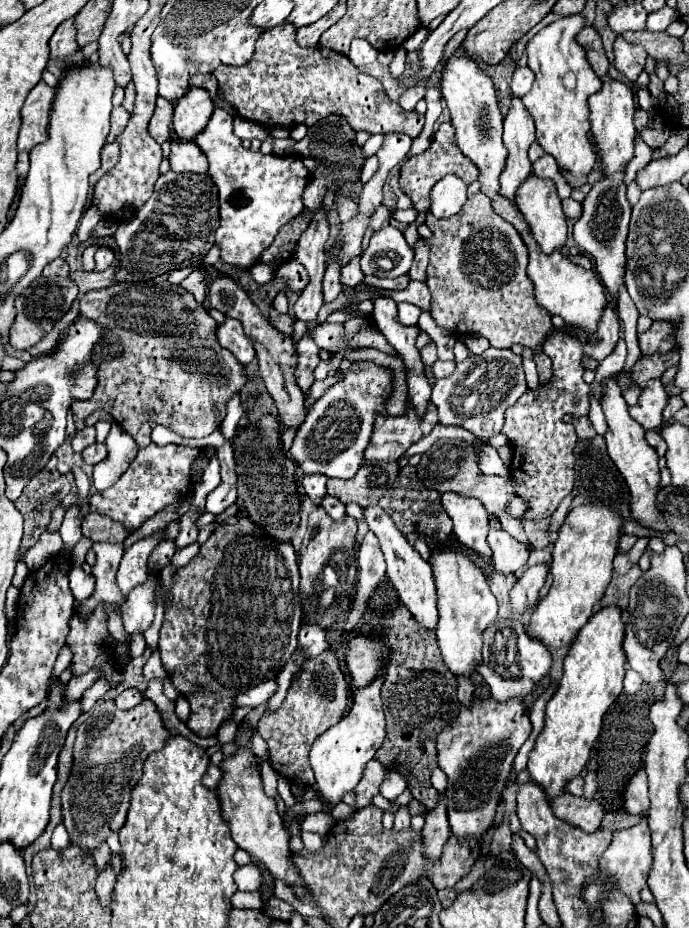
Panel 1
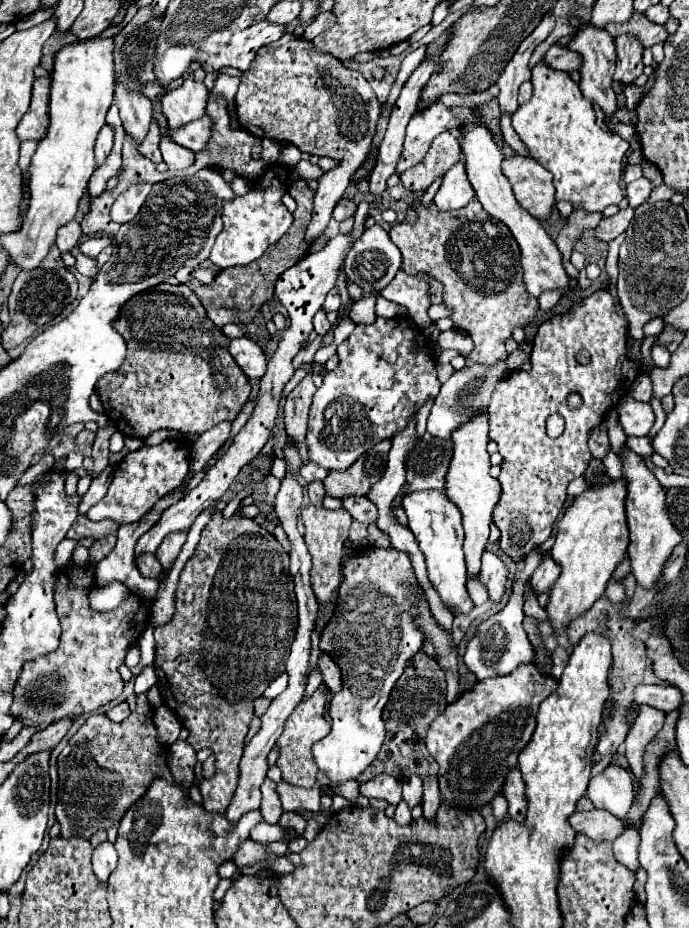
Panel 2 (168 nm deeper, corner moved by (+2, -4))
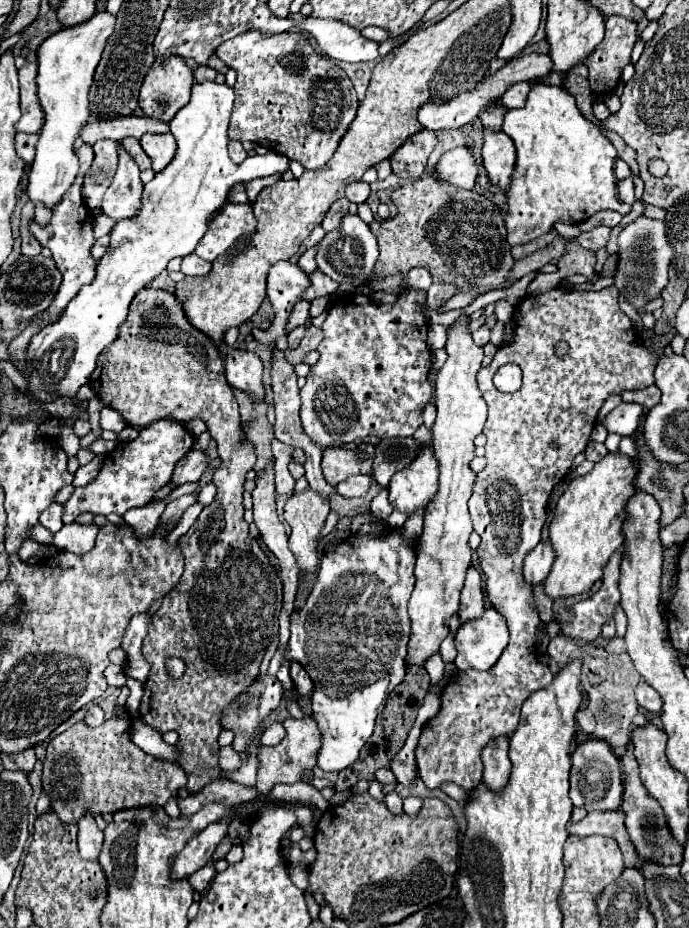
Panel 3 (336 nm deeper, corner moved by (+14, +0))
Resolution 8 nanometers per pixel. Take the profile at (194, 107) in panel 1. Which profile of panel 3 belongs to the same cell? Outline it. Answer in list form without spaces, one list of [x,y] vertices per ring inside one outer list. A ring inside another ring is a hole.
[[[156,58],[140,88],[140,108],[150,118],[170,122],[188,104],[192,84],[194,74],[182,58]]]

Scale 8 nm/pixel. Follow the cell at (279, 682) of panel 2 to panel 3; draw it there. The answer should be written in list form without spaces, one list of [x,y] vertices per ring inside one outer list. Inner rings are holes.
[[[392,530],[386,536],[350,536],[320,560],[318,580],[310,592],[306,606],[290,616],[290,642],[286,650],[276,650],[268,672],[276,676],[284,660],[300,662],[314,680],[312,718],[318,722],[322,746],[316,754],[318,768],[324,772],[340,772],[358,760],[366,740],[374,732],[374,720],[384,708],[386,696],[406,670],[406,648],[410,640],[408,598],[412,594],[416,554],[404,544],[402,532]]]

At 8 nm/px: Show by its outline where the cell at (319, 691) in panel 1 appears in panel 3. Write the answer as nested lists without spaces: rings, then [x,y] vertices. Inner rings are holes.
[[[304,716],[304,718],[286,718],[282,722],[282,726],[286,728],[286,736],[278,746],[260,746],[258,748],[260,768],[258,768],[256,788],[258,788],[260,794],[270,792],[270,788],[274,784],[300,782],[302,776],[312,772],[312,768],[316,766],[314,752],[318,752],[318,744],[320,744],[320,732],[318,732],[316,722],[312,718],[308,718],[308,716]]]

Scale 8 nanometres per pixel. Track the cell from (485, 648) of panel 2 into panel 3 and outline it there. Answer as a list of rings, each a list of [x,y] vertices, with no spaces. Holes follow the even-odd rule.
[[[490,606],[482,618],[460,624],[454,642],[458,650],[454,664],[458,670],[488,670],[498,662],[508,646],[506,618]]]

